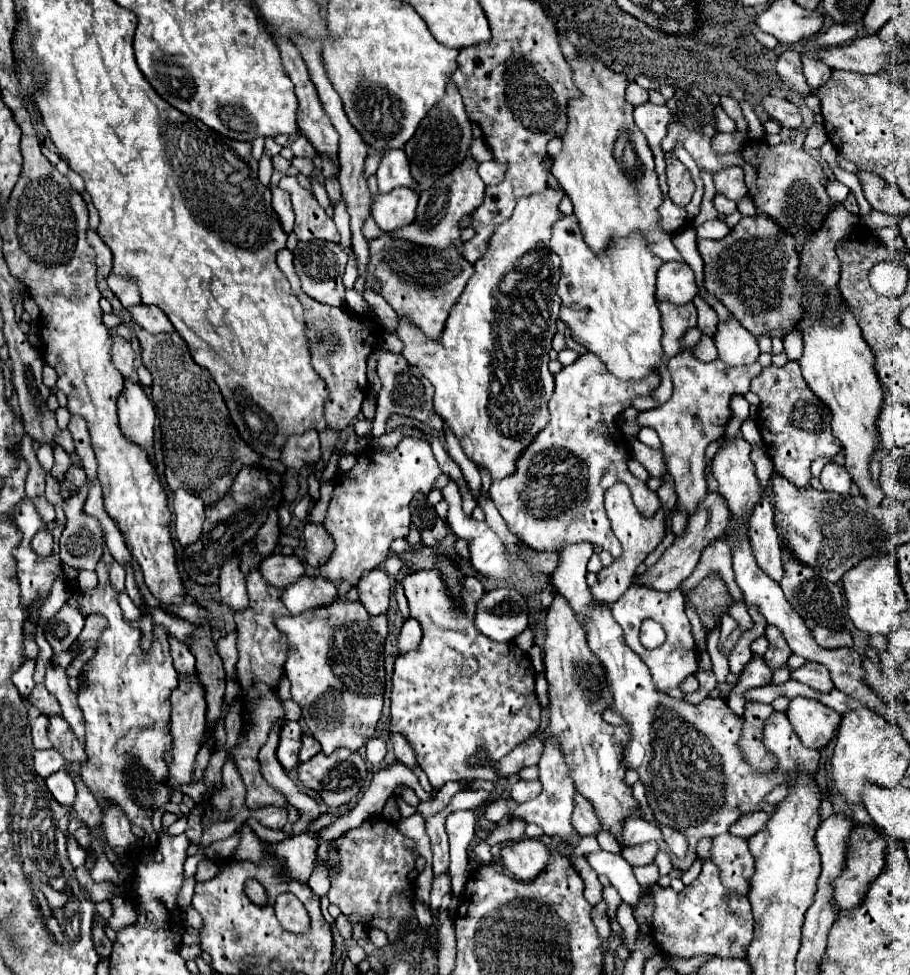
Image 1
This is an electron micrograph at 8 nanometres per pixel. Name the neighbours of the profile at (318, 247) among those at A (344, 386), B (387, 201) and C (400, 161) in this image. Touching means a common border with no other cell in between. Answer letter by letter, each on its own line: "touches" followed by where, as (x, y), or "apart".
A: touches (301, 285)
B: apart
C: apart

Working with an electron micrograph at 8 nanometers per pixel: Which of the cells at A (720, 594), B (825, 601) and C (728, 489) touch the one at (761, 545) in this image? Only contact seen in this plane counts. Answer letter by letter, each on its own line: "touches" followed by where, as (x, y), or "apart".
A: apart
B: touches (782, 565)
C: touches (754, 507)

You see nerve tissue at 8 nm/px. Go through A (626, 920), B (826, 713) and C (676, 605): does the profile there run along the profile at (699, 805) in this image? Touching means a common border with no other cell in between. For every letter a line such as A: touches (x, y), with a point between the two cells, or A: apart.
A: apart
B: touches (798, 736)
C: touches (636, 653)

